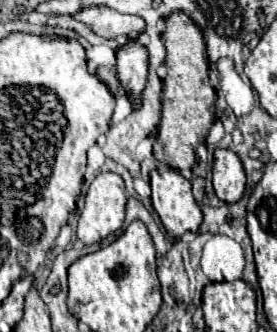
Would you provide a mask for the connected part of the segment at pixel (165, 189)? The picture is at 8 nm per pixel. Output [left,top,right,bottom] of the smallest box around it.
[151,166,203,236]

